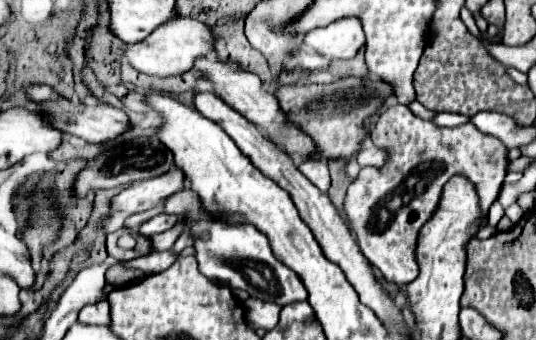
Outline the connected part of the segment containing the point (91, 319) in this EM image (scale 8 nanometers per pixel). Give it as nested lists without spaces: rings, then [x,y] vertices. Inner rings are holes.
[[[100,300],[96,304],[86,304],[78,312],[78,322],[82,324],[108,324],[110,322],[110,312],[108,312],[108,302]]]

